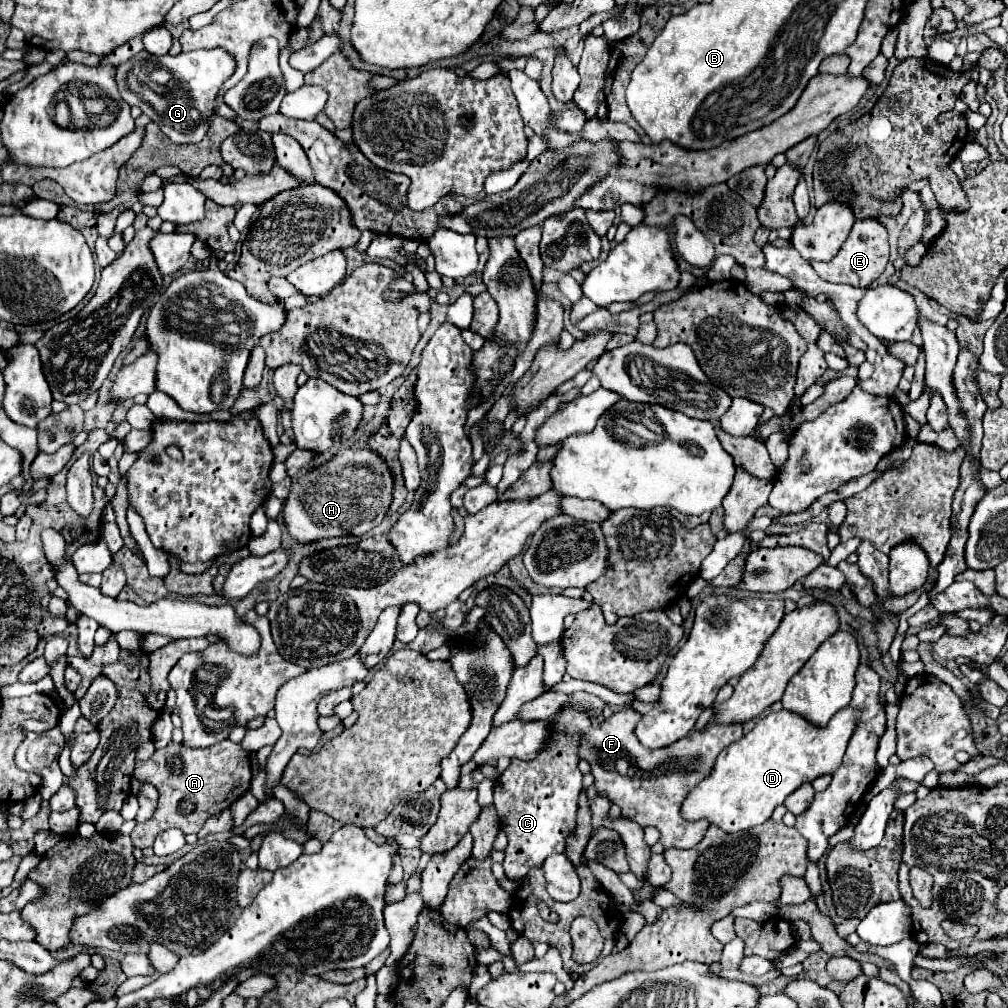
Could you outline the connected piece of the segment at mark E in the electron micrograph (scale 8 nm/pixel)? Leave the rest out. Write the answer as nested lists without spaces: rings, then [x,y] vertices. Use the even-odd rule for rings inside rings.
[[[869,219],[869,221],[857,221],[853,225],[849,237],[845,239],[843,247],[839,249],[839,253],[835,255],[833,261],[829,261],[829,263],[811,263],[811,265],[817,271],[817,275],[821,279],[829,281],[829,283],[845,283],[845,285],[867,289],[885,271],[887,261],[889,261],[887,231],[885,231],[883,223]]]

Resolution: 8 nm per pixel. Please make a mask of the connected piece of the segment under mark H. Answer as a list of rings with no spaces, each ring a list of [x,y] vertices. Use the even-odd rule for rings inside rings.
[[[339,449],[331,461],[313,467],[293,483],[283,509],[289,535],[301,545],[327,537],[363,537],[379,525],[393,499],[393,473],[385,459],[369,449]]]

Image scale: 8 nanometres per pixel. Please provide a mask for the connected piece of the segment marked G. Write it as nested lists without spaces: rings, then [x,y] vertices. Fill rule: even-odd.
[[[223,47],[217,49],[205,49],[205,51],[191,51],[191,53],[179,53],[177,57],[163,55],[153,57],[147,51],[137,53],[129,61],[115,67],[115,81],[119,87],[121,97],[129,103],[139,107],[159,129],[179,145],[185,143],[197,143],[205,137],[205,131],[209,129],[209,117],[215,109],[215,95],[221,89],[223,81],[233,75],[235,71],[235,59],[229,51]],[[137,69],[139,71],[137,75]],[[145,69],[165,69],[169,73],[167,83],[155,83],[151,79],[151,73]]]

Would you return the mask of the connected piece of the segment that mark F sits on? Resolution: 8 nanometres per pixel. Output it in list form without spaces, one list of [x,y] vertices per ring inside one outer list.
[[[627,707],[613,713],[599,727],[581,731],[579,735],[583,741],[579,745],[579,759],[591,765],[597,791],[607,791],[609,799],[621,807],[625,817],[637,821],[641,827],[659,829],[659,841],[665,849],[691,849],[703,839],[709,823],[685,823],[679,815],[681,801],[701,779],[705,779],[705,775],[709,775],[717,755],[743,737],[743,725],[707,725],[689,739],[679,739],[673,747],[649,751],[647,747],[641,747],[633,735],[633,723],[637,723],[637,719],[641,719],[641,715]]]

